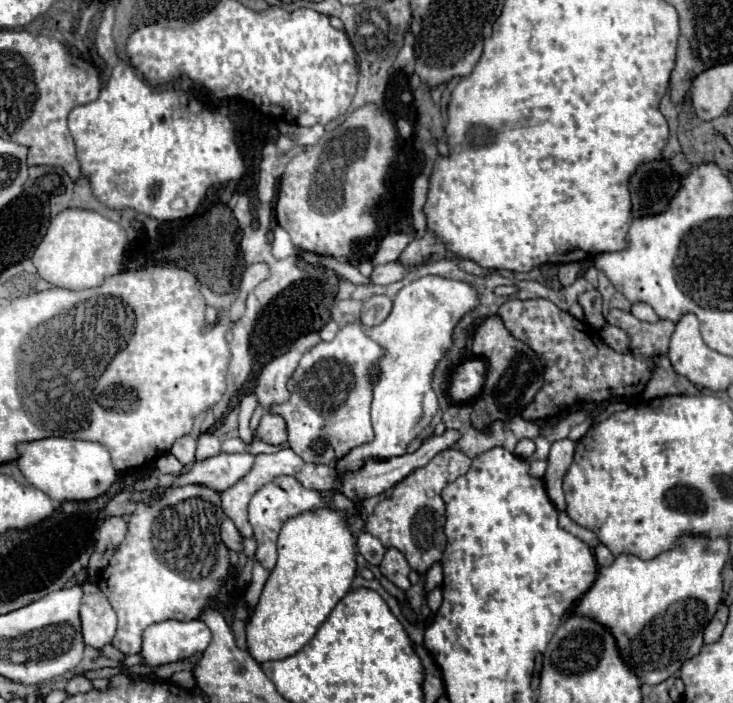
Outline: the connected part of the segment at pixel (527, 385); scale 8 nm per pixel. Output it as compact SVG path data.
M498 316L486 318L474 334L472 356L486 362L486 380L482 392L472 402L470 422L476 430L488 432L488 428L500 420L508 422L514 416L520 416L522 410L534 400L536 392L544 386L544 372L538 356L524 342L510 336Z

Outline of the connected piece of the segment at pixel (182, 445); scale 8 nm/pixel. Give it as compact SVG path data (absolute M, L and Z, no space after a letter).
M184 436L180 438L178 444L174 444L176 450L176 456L180 458L182 464L192 464L194 462L194 454L196 454L196 440L192 440L190 436Z

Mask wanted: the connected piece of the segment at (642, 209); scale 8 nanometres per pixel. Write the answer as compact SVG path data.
M666 160L642 164L630 178L632 216L664 212L678 188L680 176L670 168Z

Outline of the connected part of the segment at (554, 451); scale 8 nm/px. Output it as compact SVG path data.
M564 439L554 442L551 445L548 457L548 470L544 474L544 484L548 490L550 500L554 502L554 506L564 512L566 504L564 504L564 492L562 492L562 480L572 464L575 452L575 442L570 439Z

